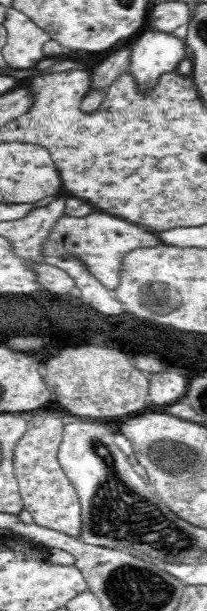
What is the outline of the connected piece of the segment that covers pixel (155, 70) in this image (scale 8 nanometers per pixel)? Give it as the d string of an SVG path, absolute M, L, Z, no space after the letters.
M143 31L138 34L131 52L129 73L134 75L140 89L151 89L159 75L176 72L181 61L190 56L190 50L186 48L182 32L151 32Z

